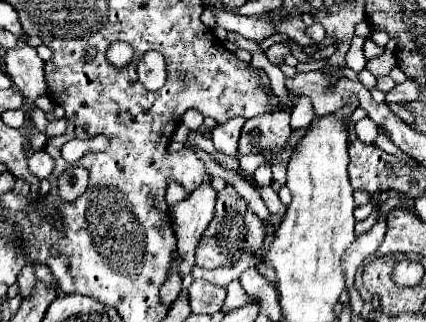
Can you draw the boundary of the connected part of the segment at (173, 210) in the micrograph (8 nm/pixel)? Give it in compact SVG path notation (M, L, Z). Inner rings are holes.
M206 175L200 187L186 201L170 207L170 215L176 223L176 239L178 239L178 255L170 267L170 273L180 273L184 277L194 267L194 249L214 215L216 191L210 185L210 181L212 177Z

